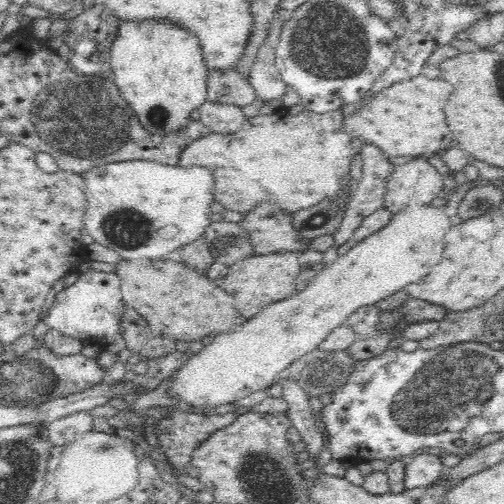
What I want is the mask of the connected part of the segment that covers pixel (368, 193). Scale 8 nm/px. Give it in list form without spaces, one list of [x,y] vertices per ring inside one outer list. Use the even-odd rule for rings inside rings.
[[[364,142],[360,154],[362,160],[362,178],[355,184],[355,192],[351,194],[350,203],[348,204],[344,219],[342,220],[338,231],[333,234],[336,247],[342,246],[342,244],[353,239],[356,230],[361,226],[364,218],[371,216],[376,210],[384,208],[387,180],[390,173],[393,171],[394,165],[387,161],[388,156],[384,156],[384,154],[380,152],[380,148],[372,144]]]

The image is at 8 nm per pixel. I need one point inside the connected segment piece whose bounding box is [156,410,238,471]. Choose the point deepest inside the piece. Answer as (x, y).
(177, 440)

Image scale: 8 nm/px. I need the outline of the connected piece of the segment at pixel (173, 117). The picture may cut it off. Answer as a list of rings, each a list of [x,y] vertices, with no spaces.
[[[162,19],[119,21],[116,37],[110,47],[112,79],[122,97],[136,111],[142,126],[152,134],[167,135],[176,132],[190,120],[190,113],[207,100],[208,67],[202,56],[202,43],[196,34],[182,25]]]

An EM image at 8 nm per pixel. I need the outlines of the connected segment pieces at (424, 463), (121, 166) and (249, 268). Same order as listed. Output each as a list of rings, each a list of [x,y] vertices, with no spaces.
[[[422,453],[408,459],[404,478],[406,489],[430,487],[445,474],[445,469],[447,468],[442,463],[441,457],[437,455]]]
[[[128,160],[126,162],[114,162],[100,166],[100,168],[92,168],[83,174],[84,195],[88,201],[88,208],[86,208],[86,215],[84,215],[84,232],[90,235],[98,244],[104,244],[112,250],[118,252],[118,255],[126,262],[139,262],[142,259],[164,259],[174,255],[177,248],[190,244],[194,240],[198,240],[200,236],[204,235],[211,222],[209,214],[211,214],[210,204],[214,200],[214,175],[209,168],[196,167],[184,168],[182,166],[165,165],[151,160]]]
[[[281,251],[275,254],[268,255],[252,255],[251,257],[242,260],[241,262],[228,266],[229,272],[224,277],[221,287],[224,288],[228,294],[233,296],[234,305],[236,308],[246,316],[246,318],[252,318],[256,316],[267,304],[278,302],[278,300],[284,300],[295,293],[297,278],[304,266],[300,264],[300,254]]]

